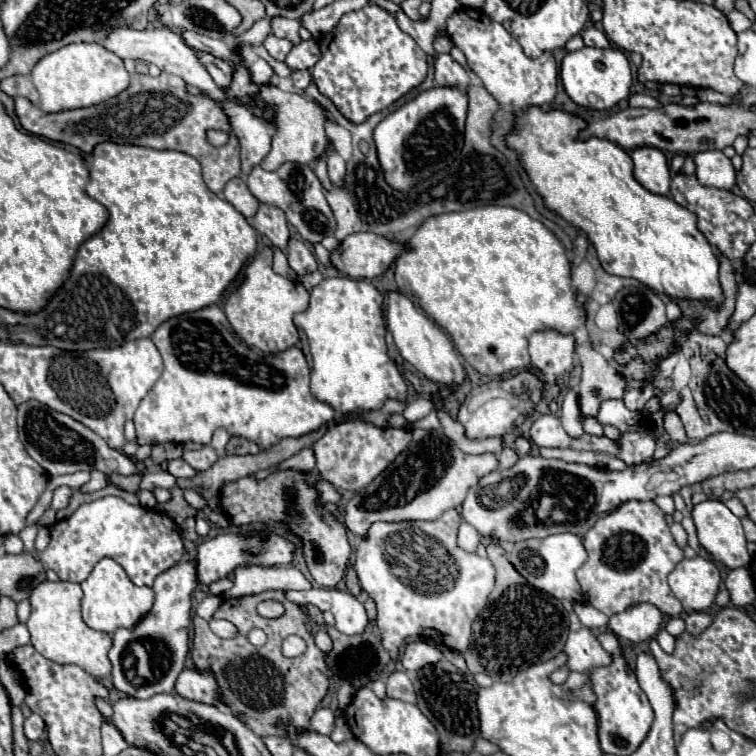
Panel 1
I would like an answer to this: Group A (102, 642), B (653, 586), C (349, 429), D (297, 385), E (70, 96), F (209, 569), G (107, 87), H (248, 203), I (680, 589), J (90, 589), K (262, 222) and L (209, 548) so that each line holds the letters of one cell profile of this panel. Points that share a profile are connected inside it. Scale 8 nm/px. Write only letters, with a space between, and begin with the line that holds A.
A
B
C
D
E G
F L
H
I
J
K

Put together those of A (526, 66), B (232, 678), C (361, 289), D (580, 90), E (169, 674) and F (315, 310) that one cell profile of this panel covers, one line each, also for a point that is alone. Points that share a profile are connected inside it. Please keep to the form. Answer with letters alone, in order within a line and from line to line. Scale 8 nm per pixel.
A
B
C F
D
E

